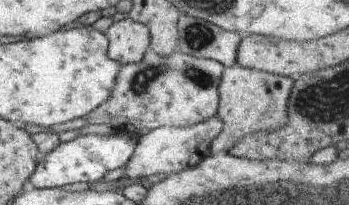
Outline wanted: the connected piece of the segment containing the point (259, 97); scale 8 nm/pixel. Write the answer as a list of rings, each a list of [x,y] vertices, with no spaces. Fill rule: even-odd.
[[[234,65],[224,67],[218,83],[219,103],[214,116],[221,120],[220,132],[209,144],[210,155],[228,152],[243,136],[269,133],[283,127],[288,120],[287,98],[293,79]]]

